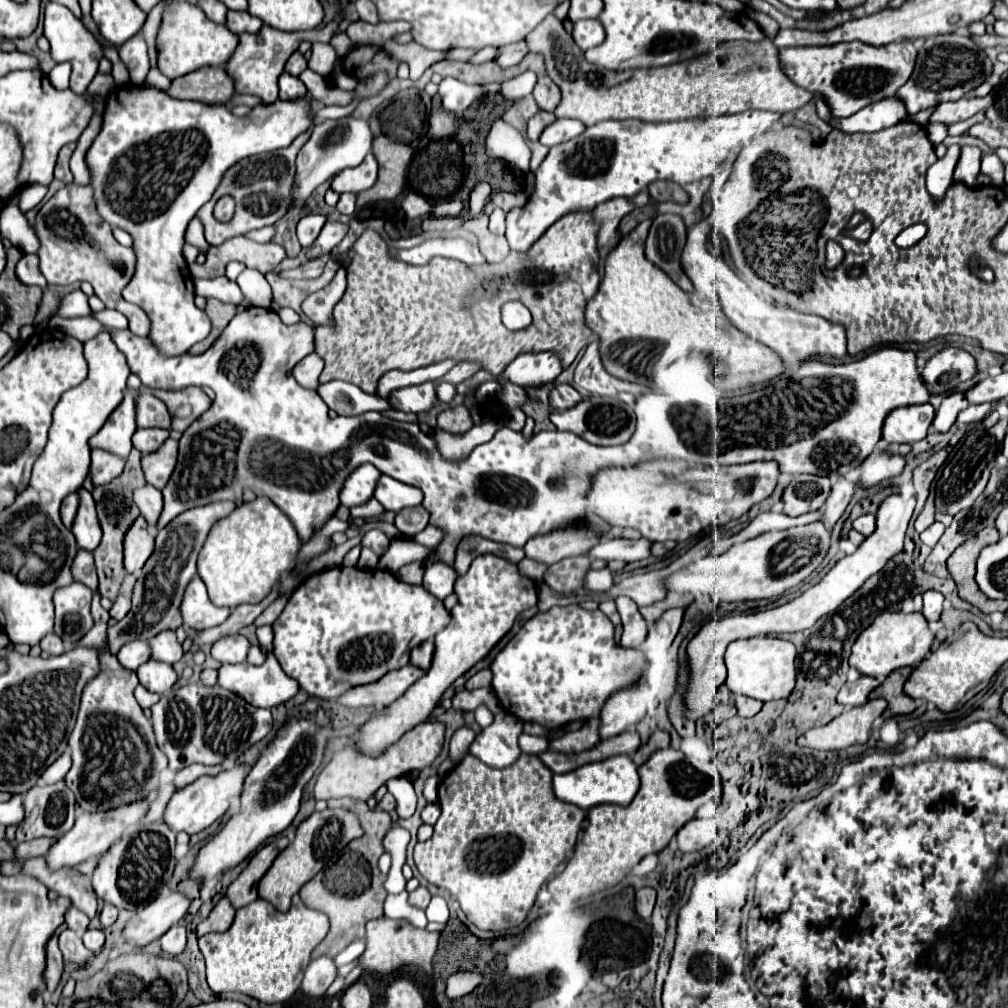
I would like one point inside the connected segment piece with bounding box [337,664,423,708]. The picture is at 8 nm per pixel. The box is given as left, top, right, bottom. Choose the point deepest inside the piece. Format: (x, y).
(391, 687)

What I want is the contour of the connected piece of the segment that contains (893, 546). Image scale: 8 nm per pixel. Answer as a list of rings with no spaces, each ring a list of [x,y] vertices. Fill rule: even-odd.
[[[891,494],[887,496],[875,518],[877,518],[877,528],[871,536],[865,538],[865,542],[849,556],[841,558],[815,586],[805,590],[801,596],[795,600],[771,608],[765,612],[757,614],[735,614],[735,616],[723,616],[723,618],[713,618],[707,622],[695,638],[687,646],[687,656],[689,656],[689,680],[687,680],[687,692],[683,698],[683,714],[687,720],[697,722],[699,718],[711,714],[717,706],[715,694],[717,688],[725,682],[725,664],[723,664],[723,654],[729,642],[741,640],[741,638],[755,638],[755,636],[765,636],[765,634],[781,634],[781,632],[799,632],[809,626],[813,626],[821,616],[835,612],[855,590],[859,590],[873,574],[877,574],[889,558],[893,558],[897,552],[903,550],[903,538],[907,524],[913,516],[915,510],[915,496],[901,496],[901,494]]]

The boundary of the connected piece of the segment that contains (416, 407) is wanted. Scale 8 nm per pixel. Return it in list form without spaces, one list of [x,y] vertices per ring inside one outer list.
[[[433,382],[407,386],[395,390],[395,394],[389,396],[389,402],[403,412],[429,412],[437,404],[437,390]]]

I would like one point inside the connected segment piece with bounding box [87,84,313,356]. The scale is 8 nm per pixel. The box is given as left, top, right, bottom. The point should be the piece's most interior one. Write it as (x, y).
(189, 145)

